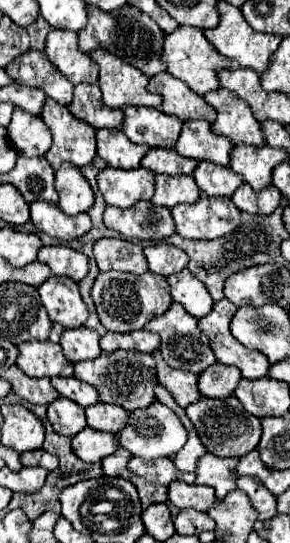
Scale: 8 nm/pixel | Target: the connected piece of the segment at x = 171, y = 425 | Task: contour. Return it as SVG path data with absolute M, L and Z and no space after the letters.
M154 401L150 407L130 413L126 427L120 431L120 445L128 449L134 457L140 457L144 461L154 461L160 457L172 459L184 447L184 443L186 443L184 425L180 423L178 415L166 405L162 405L160 401Z

